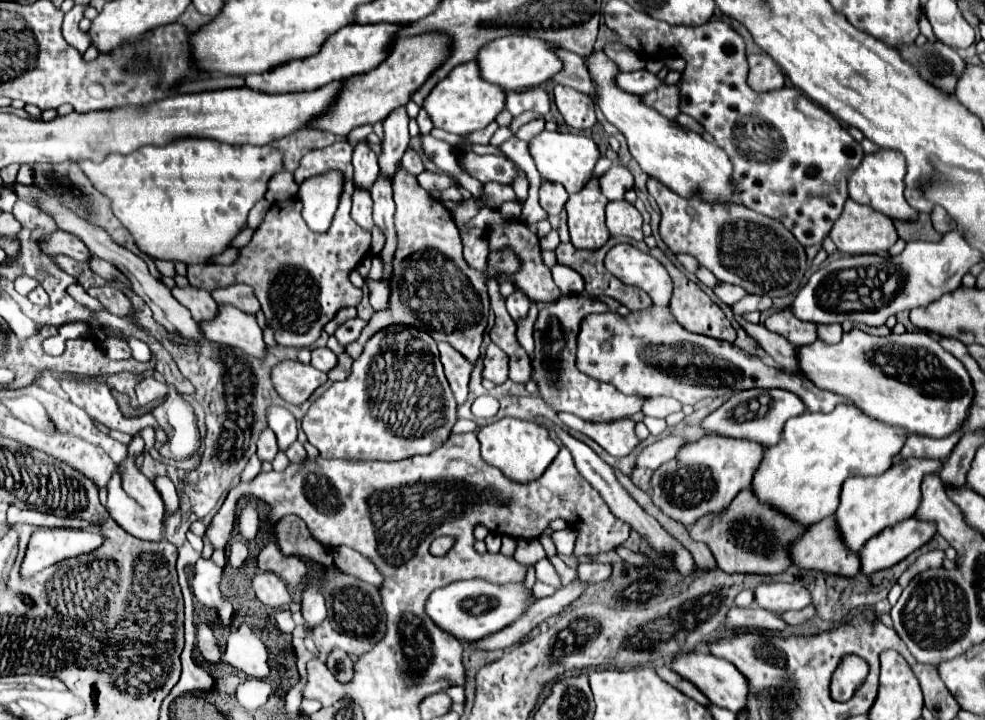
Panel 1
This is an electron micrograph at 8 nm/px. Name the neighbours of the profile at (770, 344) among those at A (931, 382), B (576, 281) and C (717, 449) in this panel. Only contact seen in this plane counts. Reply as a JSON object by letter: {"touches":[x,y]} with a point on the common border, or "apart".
{"A":{"touches":[794,362]},"B":"apart","C":"apart"}

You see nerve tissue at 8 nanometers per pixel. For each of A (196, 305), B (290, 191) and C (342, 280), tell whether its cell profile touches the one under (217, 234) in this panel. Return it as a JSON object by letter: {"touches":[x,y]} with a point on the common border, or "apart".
{"A":"apart","B":{"touches":[268,181]},"C":{"touches":[197,262]}}

